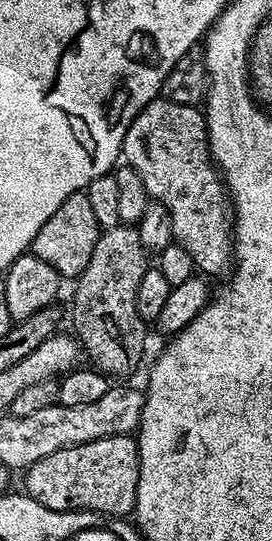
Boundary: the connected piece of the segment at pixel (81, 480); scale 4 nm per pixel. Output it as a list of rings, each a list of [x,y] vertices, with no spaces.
[[[121,434],[44,456],[44,460],[32,464],[25,471],[24,490],[31,498],[44,504],[44,508],[90,510],[99,516],[130,516],[134,513],[139,476],[138,443],[131,435]]]

